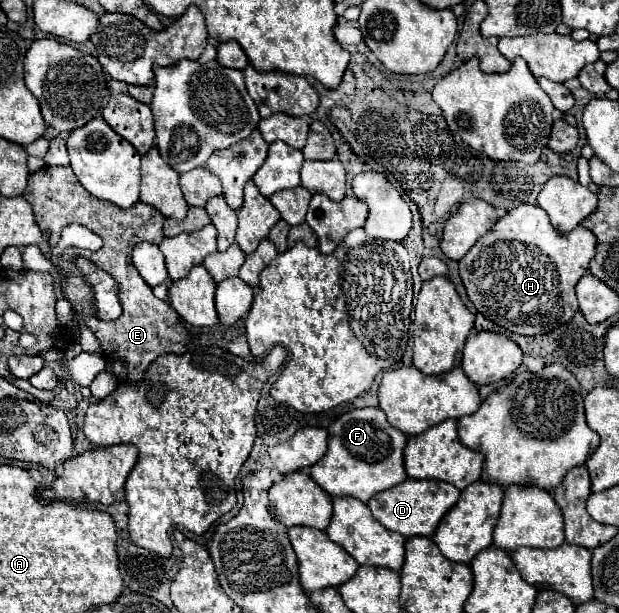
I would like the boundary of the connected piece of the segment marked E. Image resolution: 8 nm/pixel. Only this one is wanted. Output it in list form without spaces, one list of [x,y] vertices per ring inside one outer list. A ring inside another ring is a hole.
[[[43,167],[35,173],[31,173],[29,175],[29,187],[25,191],[25,199],[33,207],[39,229],[41,231],[51,231],[49,245],[55,245],[59,241],[61,229],[71,225],[71,223],[85,225],[87,229],[95,231],[103,239],[103,249],[99,249],[97,253],[95,251],[73,249],[73,251],[67,251],[63,257],[55,259],[55,265],[59,267],[59,273],[65,271],[69,275],[69,279],[63,279],[65,297],[71,301],[71,305],[77,313],[83,313],[87,327],[101,341],[103,355],[107,359],[119,359],[119,361],[127,363],[127,367],[129,367],[127,381],[129,383],[139,381],[143,377],[145,369],[157,357],[161,357],[165,353],[175,353],[175,355],[185,353],[187,343],[189,343],[189,333],[183,327],[183,323],[179,323],[179,315],[175,313],[175,309],[167,301],[161,301],[153,295],[151,287],[135,271],[135,265],[131,261],[131,251],[137,243],[141,243],[141,241],[159,243],[163,239],[165,217],[163,217],[161,211],[157,211],[155,207],[151,207],[143,201],[137,201],[129,209],[121,209],[113,203],[99,201],[87,189],[83,189],[83,185],[73,175],[71,167]],[[79,255],[87,255],[87,259],[91,259],[97,267],[101,267],[103,271],[109,271],[117,279],[119,299],[121,299],[121,305],[123,305],[123,315],[119,319],[101,321],[95,315],[95,311],[93,311],[95,309],[93,289],[83,279],[83,273],[73,263]]]

